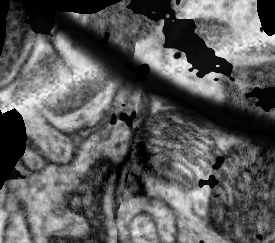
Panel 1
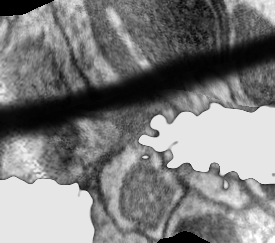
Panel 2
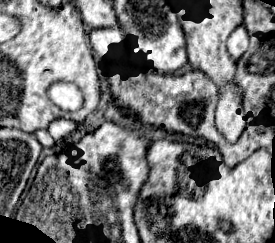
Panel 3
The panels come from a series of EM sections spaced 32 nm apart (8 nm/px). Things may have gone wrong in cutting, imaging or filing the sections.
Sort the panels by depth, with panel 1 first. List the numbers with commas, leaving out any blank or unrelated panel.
1, 2, 3

